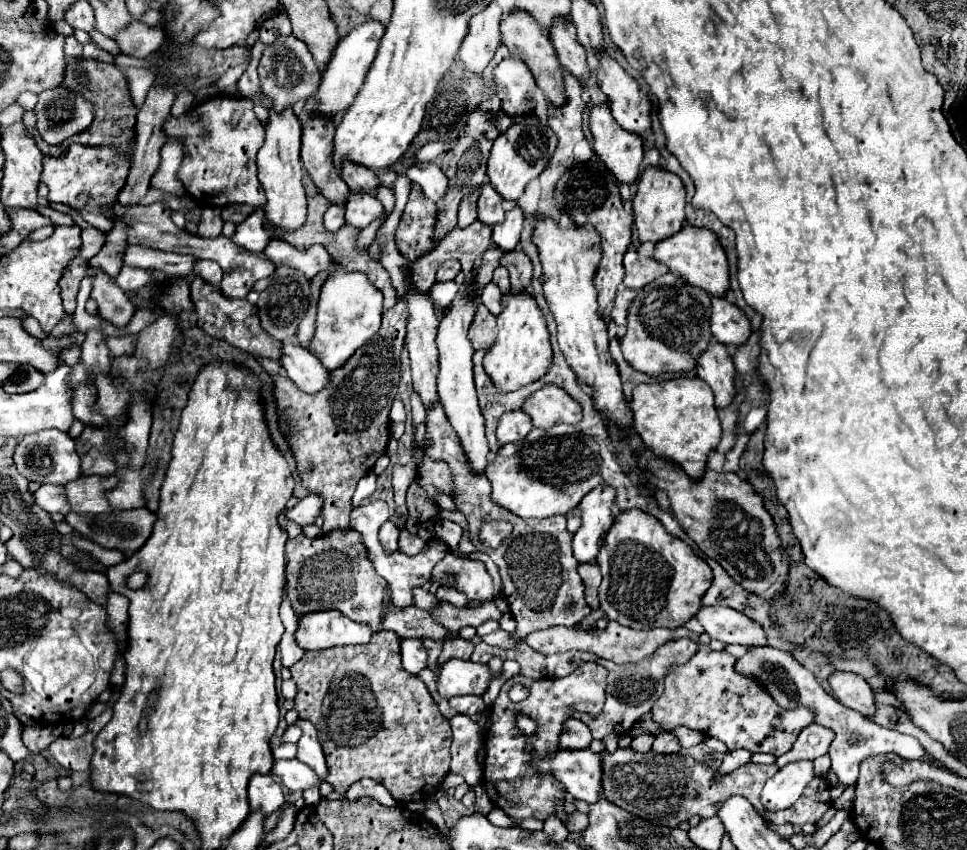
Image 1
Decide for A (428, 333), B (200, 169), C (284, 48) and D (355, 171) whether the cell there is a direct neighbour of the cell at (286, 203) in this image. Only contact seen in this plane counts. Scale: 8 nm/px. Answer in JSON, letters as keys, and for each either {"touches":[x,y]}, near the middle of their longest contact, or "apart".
{"A":"apart","B":{"touches":[257,167]},"C":{"touches":[281,111]},"D":"apart"}

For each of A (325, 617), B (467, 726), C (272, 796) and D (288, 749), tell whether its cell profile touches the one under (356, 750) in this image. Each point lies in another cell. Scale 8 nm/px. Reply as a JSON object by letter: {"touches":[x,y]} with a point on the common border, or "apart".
{"A":{"touches":[341,645]},"B":{"touches":[451,744]},"C":"apart","D":"apart"}

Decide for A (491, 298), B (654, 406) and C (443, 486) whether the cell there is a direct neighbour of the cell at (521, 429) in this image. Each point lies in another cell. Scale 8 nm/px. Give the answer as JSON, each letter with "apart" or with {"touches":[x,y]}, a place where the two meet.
{"A":"apart","B":"apart","C":"apart"}

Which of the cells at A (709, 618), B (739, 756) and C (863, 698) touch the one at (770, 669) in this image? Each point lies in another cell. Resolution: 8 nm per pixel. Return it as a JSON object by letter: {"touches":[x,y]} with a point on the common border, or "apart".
{"A":{"touches":[757,646]},"B":"apart","C":{"touches":[850,708]}}

